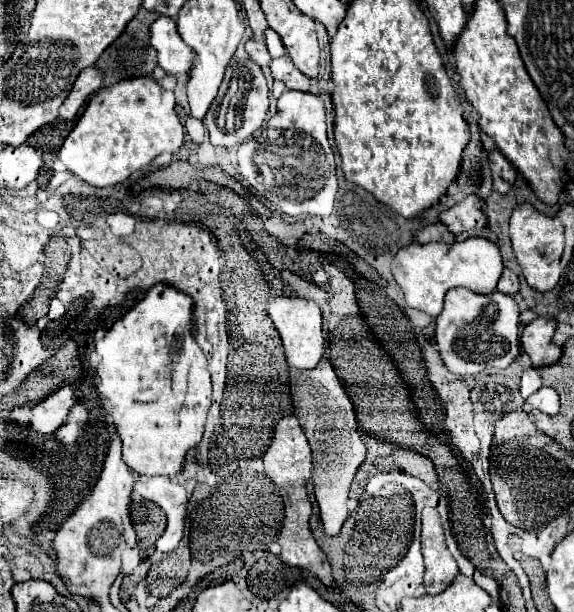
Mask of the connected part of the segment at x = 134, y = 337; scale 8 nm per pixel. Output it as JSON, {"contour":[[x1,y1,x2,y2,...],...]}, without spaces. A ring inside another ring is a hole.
{"contour":[[153,286,147,296,97,342,97,354,101,356,101,364,97,366,97,390,103,398,103,410,111,416,115,432,121,438,123,462,143,476,177,476,183,470,187,450,201,442,203,424,211,406,207,360,193,340,193,300,173,286]]}

